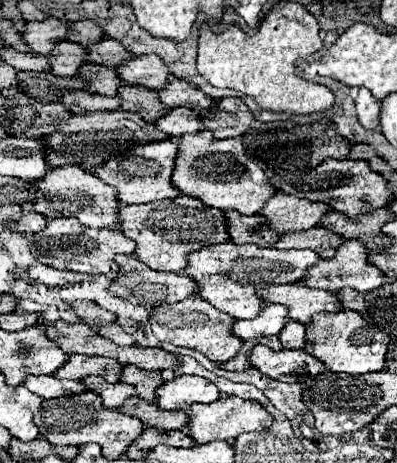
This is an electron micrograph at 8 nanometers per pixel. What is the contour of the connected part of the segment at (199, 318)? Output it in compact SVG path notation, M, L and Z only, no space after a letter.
M194 295L172 305L158 305L150 311L150 327L158 341L168 341L174 343L176 347L190 347L206 355L210 361L218 361L218 363L232 359L236 351L242 347L242 341L230 335L230 323L234 323L230 315L222 315L220 311L214 311L210 303Z

